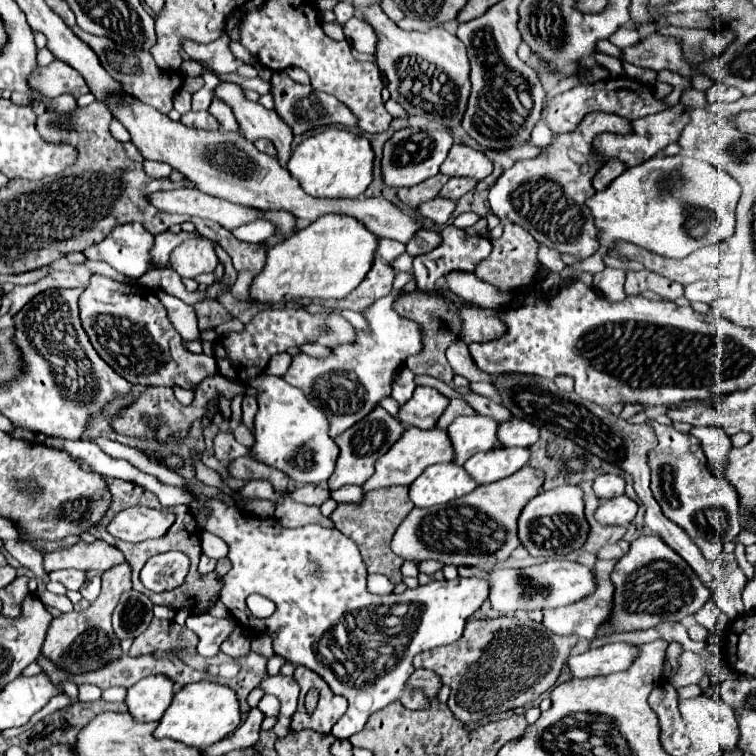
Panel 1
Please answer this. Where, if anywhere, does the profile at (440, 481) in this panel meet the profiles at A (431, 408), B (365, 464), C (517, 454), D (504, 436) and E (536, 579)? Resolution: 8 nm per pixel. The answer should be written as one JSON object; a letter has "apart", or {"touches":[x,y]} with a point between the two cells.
{"A":"apart","B":"apart","C":{"touches":[470,475]},"D":"apart","E":"apart"}

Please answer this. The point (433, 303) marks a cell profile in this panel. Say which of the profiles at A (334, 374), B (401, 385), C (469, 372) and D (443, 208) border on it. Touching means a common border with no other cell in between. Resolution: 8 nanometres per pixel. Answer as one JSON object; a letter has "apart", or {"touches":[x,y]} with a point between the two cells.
{"A":{"touches":[416,323]},"B":{"touches":[410,370]},"C":{"touches":[448,357]},"D":"apart"}

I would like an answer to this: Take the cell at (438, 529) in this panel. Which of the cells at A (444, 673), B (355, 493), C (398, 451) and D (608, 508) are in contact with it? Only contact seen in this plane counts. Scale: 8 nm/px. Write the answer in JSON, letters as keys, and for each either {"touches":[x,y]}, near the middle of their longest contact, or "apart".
{"A":"apart","B":"apart","C":"apart","D":"apart"}

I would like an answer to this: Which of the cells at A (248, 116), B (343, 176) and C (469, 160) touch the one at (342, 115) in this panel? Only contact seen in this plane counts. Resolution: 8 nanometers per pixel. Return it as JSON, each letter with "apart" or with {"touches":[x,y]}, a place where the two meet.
{"A":{"touches":[283,121]},"B":{"touches":[342,127]},"C":"apart"}

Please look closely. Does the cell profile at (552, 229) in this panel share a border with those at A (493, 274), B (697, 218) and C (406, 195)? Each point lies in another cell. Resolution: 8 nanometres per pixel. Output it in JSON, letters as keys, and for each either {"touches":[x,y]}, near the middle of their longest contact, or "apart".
{"A":{"touches":[523,228]},"B":{"touches":[595,225]},"C":"apart"}

